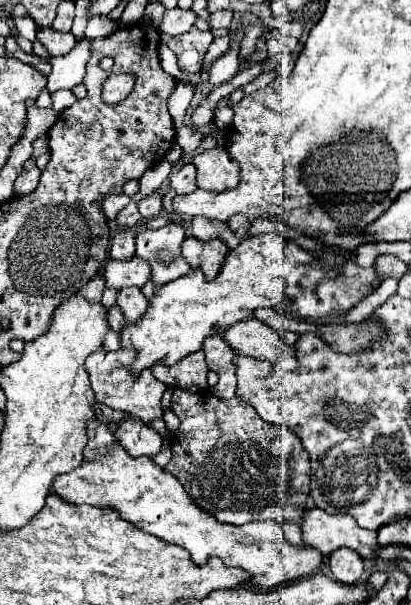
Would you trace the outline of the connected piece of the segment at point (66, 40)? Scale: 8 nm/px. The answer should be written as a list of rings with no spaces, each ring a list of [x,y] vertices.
[[[40,28],[36,38],[48,48],[48,52],[52,56],[62,56],[62,54],[68,54],[72,48],[74,48],[74,34],[62,34],[62,32],[56,32],[52,28]]]

